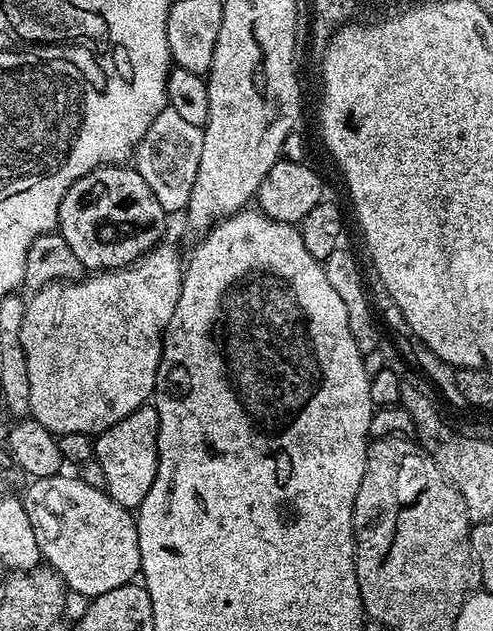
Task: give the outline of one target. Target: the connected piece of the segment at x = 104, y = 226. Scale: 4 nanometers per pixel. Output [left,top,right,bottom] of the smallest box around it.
[57,164,165,272]

